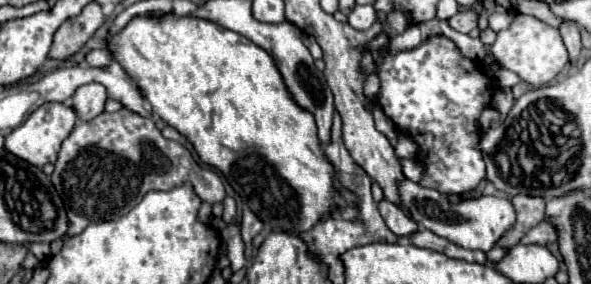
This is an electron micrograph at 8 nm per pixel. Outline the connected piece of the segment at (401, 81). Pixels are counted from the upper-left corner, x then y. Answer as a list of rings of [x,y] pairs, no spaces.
[[[435,36],[415,50],[401,52],[397,56],[381,56],[377,76],[381,80],[377,102],[381,104],[383,112],[395,122],[399,130],[407,132],[419,144],[419,158],[425,164],[425,176],[421,180],[421,186],[435,188],[441,194],[463,194],[473,190],[485,178],[485,162],[481,158],[481,152],[475,148],[481,136],[477,120],[479,114],[491,104],[493,94],[491,78],[485,76],[483,64],[463,58],[451,40]]]

